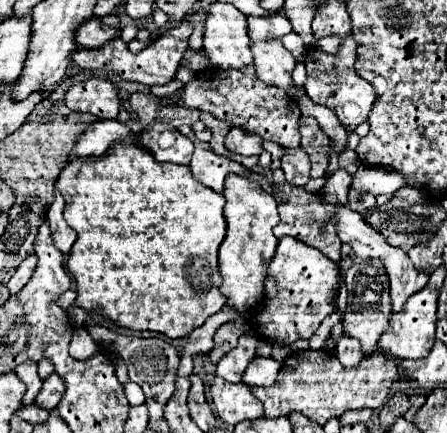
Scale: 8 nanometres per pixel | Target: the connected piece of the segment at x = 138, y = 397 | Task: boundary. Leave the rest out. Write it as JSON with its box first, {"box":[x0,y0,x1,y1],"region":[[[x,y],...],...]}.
{"box":[123,380,145,407],"region":[[[128,380],[123,385],[125,396],[131,407],[141,405],[145,402],[145,396],[138,384]]]}

